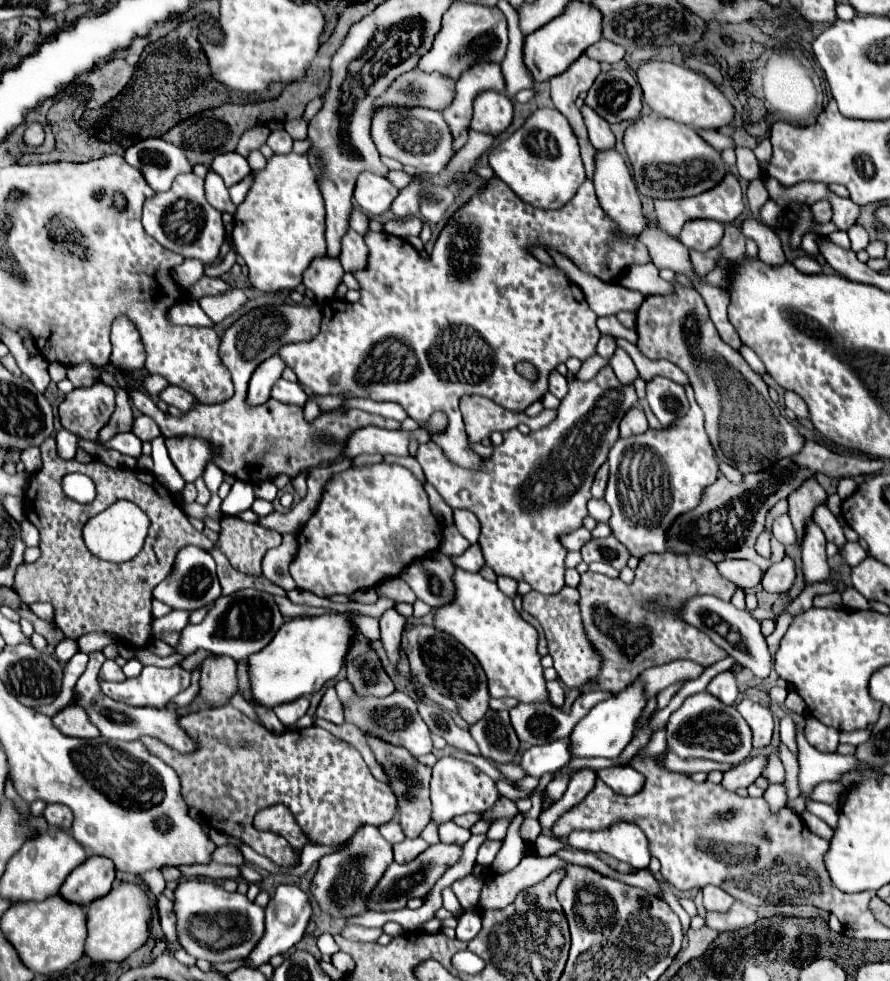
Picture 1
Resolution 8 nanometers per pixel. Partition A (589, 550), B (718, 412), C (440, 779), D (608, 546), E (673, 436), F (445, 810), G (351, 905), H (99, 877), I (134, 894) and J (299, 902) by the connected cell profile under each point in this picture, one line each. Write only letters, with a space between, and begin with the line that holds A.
A D
B
C F
E
G
H
I
J

